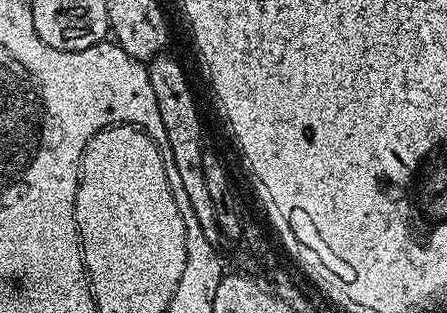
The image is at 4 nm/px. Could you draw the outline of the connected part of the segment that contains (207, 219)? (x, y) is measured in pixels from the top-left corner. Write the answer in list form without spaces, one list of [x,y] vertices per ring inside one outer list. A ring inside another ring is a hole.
[[[161,53],[147,64],[150,85],[154,85],[154,97],[158,100],[158,113],[162,113],[162,125],[166,125],[166,141],[170,145],[170,153],[174,153],[174,165],[182,176],[182,189],[186,189],[186,197],[190,197],[190,205],[202,225],[206,237],[216,241],[222,232],[216,226],[216,210],[214,201],[210,201],[210,192],[206,190],[206,177],[202,169],[202,161],[206,158],[204,151],[204,127],[200,124],[200,111],[196,108],[196,99],[192,96],[192,87],[188,84],[188,75],[184,67],[168,53]]]

